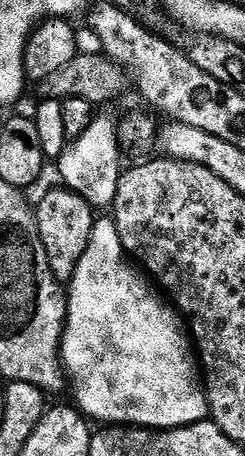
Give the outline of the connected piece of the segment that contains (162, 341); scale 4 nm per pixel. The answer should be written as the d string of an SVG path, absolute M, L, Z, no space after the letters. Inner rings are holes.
M102 215L95 220L94 230L90 236L88 247L84 251L84 255L74 271L74 276L71 277L68 282L66 324L62 331L60 361L64 369L66 365L67 371L70 372L71 379L74 380L73 404L81 409L87 418L93 419L95 422L98 420L102 421L98 423L110 423L115 419L124 419L125 424L137 425L148 429L178 429L181 425L193 425L195 421L207 420L208 414L210 413L210 404L206 401L204 381L200 376L200 365L196 360L196 349L192 344L191 334L184 324L183 314L155 288L151 278L128 256L126 248L122 246L122 240L118 234L118 228L116 227L113 216Z

